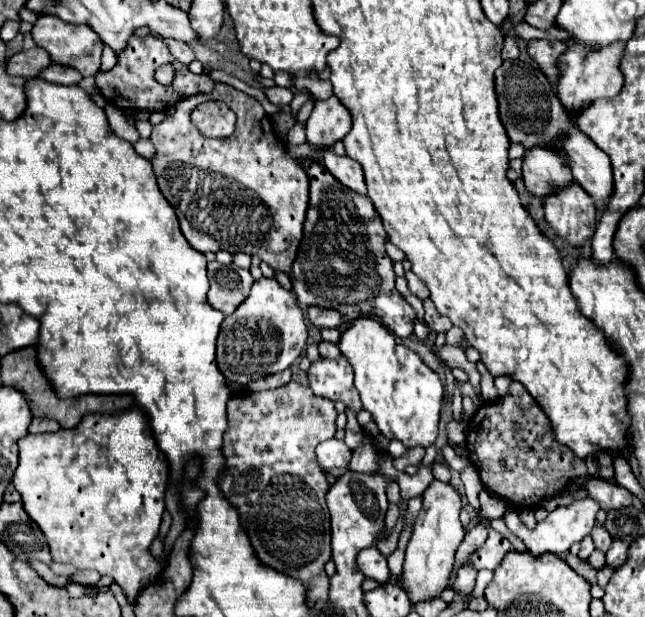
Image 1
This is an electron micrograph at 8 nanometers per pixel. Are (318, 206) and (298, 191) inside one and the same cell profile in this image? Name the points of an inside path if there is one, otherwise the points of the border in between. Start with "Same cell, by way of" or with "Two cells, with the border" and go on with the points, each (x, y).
Two cells, with the border (291, 275), (292, 266), (296, 261), (300, 242), (303, 238), (303, 225), (309, 202), (309, 178), (304, 167), (301, 165), (301, 159)

